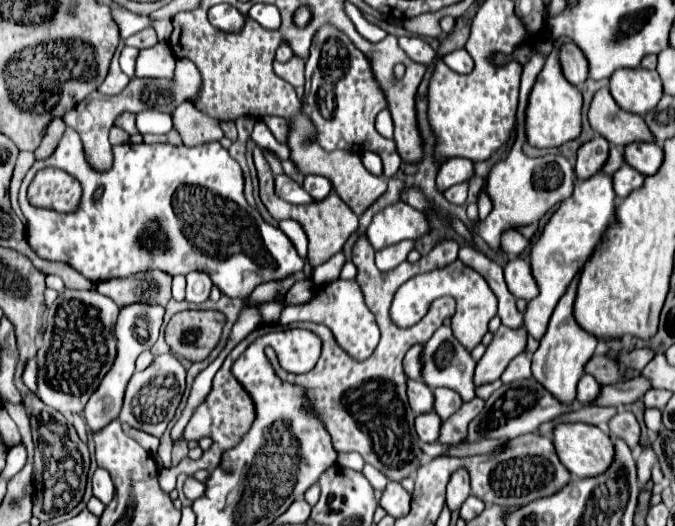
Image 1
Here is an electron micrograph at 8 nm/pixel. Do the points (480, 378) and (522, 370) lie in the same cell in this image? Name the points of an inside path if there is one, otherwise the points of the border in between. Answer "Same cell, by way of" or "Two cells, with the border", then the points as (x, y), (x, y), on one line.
Two cells, with the border (500, 379), (501, 374), (503, 374), (503, 372), (507, 369), (507, 366), (509, 366), (509, 364), (519, 354), (526, 352)

